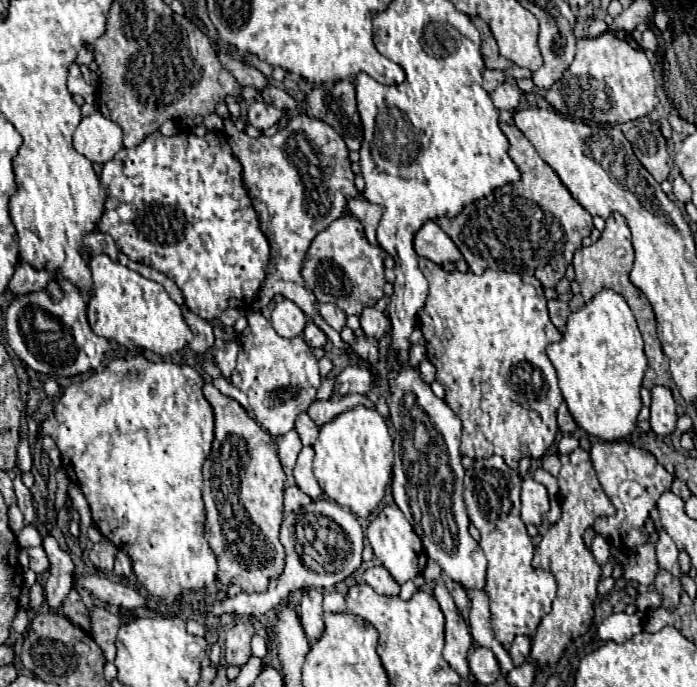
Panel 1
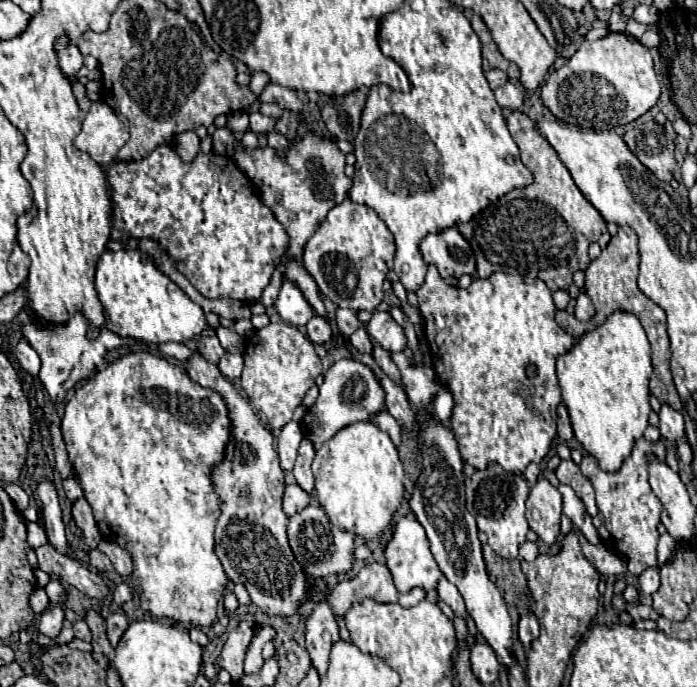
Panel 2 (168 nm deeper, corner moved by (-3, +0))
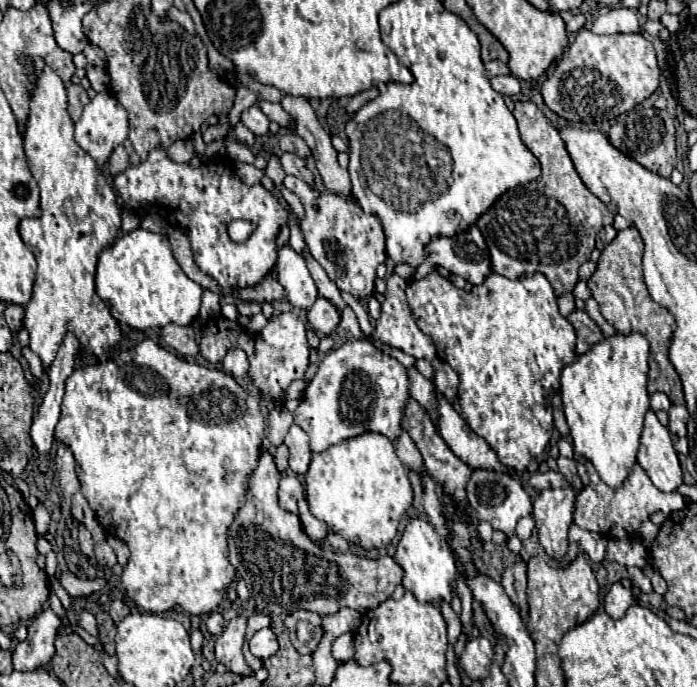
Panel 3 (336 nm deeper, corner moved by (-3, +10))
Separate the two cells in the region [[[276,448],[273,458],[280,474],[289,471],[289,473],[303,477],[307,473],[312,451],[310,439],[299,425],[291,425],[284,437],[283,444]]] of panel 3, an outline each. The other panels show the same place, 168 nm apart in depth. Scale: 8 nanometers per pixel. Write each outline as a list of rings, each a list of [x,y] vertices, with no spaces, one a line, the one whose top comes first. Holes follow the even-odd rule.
[[[293,424],[288,429],[283,444],[286,445],[289,453],[289,473],[303,477],[307,473],[307,470],[309,470],[312,459],[310,439],[307,433],[303,429],[300,429],[299,425]]]
[[[285,444],[279,445],[279,447],[276,447],[275,453],[273,455],[273,458],[275,460],[275,465],[279,471],[280,474],[287,473],[289,471],[288,468],[288,458],[289,453],[288,449]]]

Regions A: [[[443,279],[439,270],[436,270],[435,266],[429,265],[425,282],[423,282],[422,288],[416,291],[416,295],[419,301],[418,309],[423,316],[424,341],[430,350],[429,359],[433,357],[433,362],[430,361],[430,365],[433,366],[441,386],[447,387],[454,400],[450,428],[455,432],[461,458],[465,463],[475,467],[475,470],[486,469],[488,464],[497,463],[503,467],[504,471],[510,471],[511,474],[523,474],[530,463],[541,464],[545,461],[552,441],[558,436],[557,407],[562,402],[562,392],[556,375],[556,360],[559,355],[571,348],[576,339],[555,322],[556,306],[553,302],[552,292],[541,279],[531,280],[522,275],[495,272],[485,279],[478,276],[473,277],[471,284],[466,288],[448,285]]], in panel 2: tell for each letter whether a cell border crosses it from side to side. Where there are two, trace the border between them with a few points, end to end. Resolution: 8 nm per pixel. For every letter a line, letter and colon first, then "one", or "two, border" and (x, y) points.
A: one

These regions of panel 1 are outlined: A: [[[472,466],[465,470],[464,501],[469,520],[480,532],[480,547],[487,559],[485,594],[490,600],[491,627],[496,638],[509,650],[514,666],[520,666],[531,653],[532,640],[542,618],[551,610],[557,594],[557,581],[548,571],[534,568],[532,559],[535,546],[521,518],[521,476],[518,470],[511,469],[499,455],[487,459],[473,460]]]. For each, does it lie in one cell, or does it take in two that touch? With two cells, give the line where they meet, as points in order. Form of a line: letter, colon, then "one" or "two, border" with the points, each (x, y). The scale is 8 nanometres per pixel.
A: two, border (530, 638), (525, 634), (519, 634), (511, 642), (509, 649)

